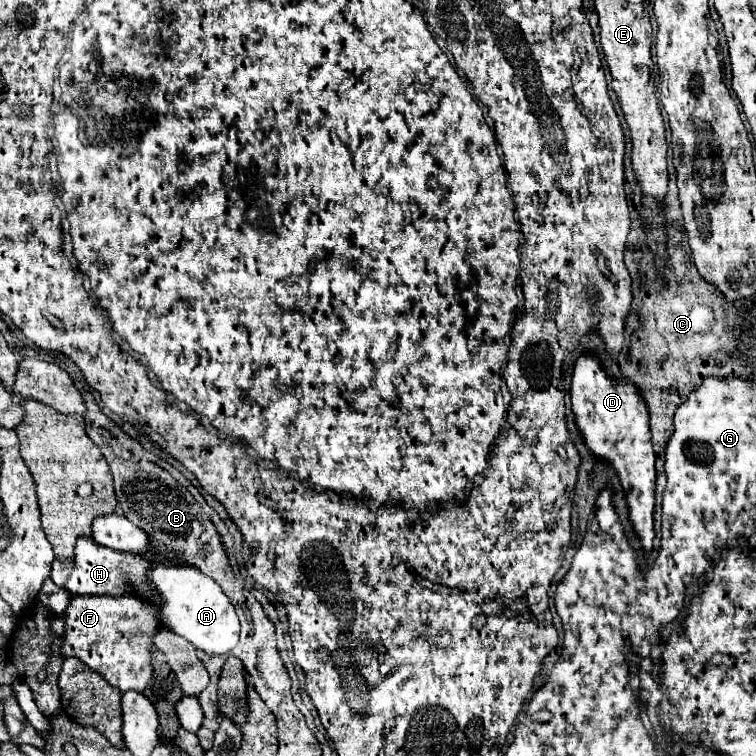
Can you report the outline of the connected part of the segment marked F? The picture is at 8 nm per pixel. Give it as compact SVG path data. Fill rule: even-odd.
M77 595L65 611L65 641L61 645L63 657L77 657L93 671L105 675L105 679L121 693L133 689L143 691L153 675L151 647L157 627L161 625L159 611L155 607L133 597L105 597L105 595Z

